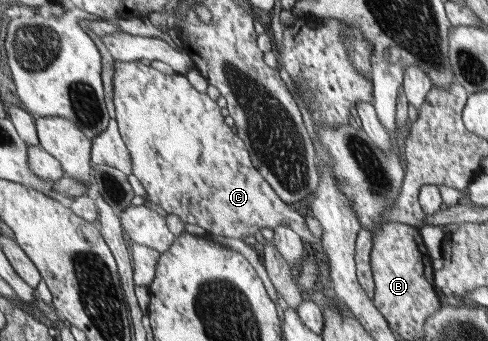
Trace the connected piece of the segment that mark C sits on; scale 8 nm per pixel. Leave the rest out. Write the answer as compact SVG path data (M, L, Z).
M114 57L113 60L112 100L115 120L131 154L131 173L144 188L151 203L157 204L167 213L177 215L185 223L202 227L206 235L250 242L253 235L260 233L263 228L273 230L287 226L313 247L322 249L322 240L311 233L306 218L293 207L289 208L289 203L279 196L253 164L252 153L245 141L235 132L234 127L225 124L221 106L213 97L207 92L195 90L185 75L180 73L165 74L151 64L145 66L139 61L123 62Z

